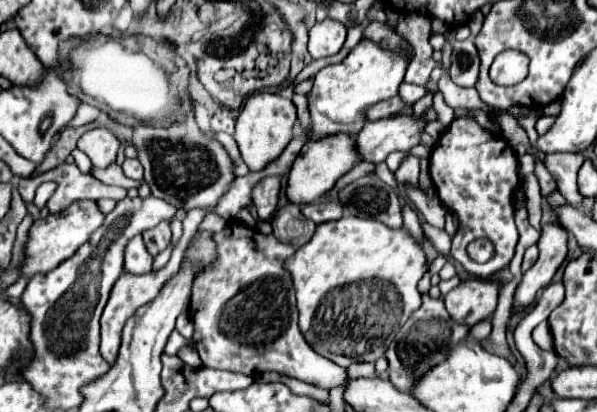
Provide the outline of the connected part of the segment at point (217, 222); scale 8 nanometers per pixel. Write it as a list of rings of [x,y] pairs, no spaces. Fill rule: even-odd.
[[[210,213],[205,216],[203,221],[198,227],[196,234],[190,240],[186,250],[192,245],[192,243],[198,238],[201,231],[209,231],[217,233],[226,226],[227,221],[215,213]]]

